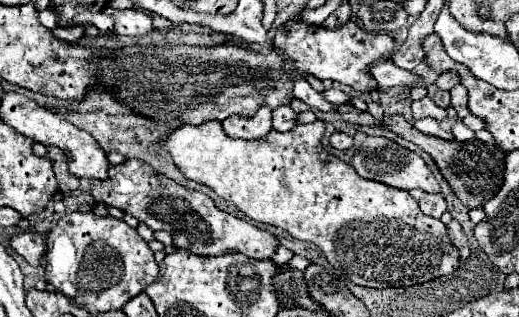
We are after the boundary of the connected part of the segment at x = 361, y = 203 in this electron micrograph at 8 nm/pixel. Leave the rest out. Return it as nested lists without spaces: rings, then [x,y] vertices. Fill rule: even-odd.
[[[206,121],[198,127],[182,125],[170,133],[162,145],[188,179],[210,187],[216,195],[234,203],[250,219],[280,227],[300,241],[314,243],[326,255],[328,263],[342,269],[354,285],[378,289],[406,287],[454,273],[458,269],[458,249],[450,243],[446,225],[440,219],[424,215],[408,191],[368,181],[348,163],[328,155],[320,145],[322,135],[324,123],[314,121],[308,125],[296,125],[288,133],[272,131],[266,139],[246,141],[228,137],[222,123]]]

